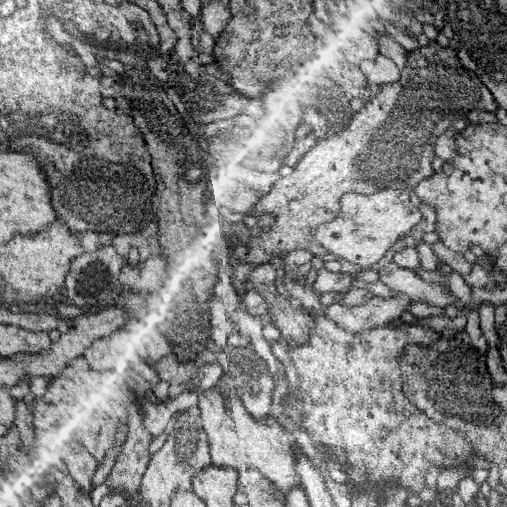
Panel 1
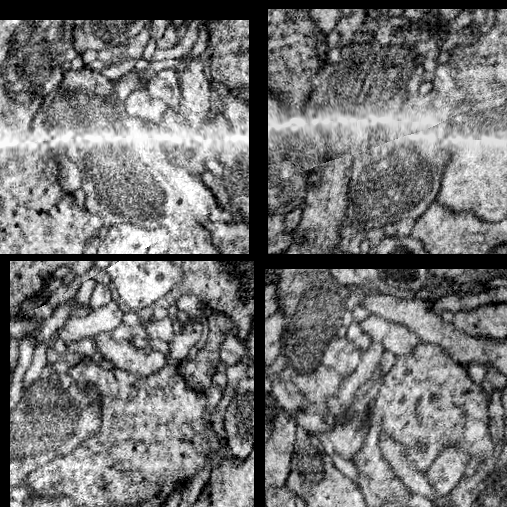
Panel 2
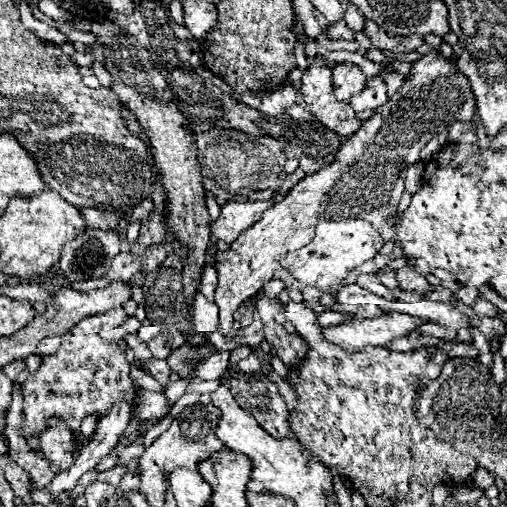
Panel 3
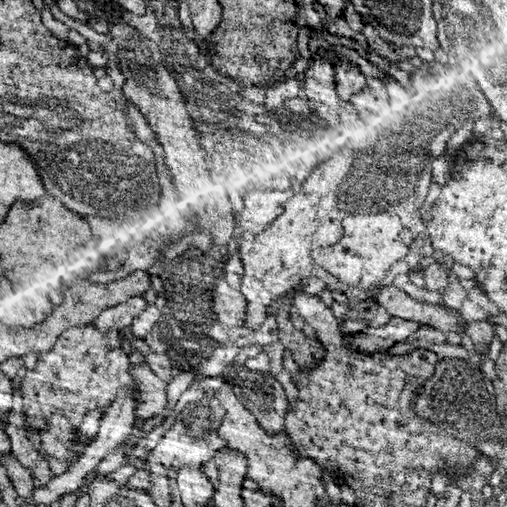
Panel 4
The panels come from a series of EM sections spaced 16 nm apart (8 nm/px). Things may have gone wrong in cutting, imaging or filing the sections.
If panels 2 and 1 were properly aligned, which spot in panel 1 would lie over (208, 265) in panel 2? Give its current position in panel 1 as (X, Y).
(282, 223)

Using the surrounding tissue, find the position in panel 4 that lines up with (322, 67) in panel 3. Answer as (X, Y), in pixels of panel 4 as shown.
(324, 60)

